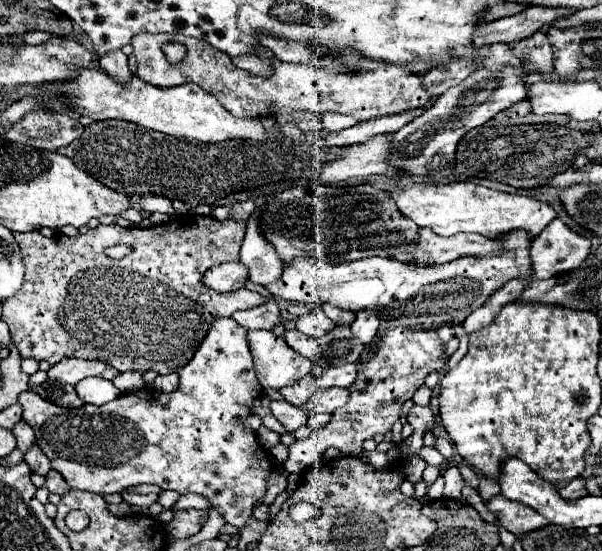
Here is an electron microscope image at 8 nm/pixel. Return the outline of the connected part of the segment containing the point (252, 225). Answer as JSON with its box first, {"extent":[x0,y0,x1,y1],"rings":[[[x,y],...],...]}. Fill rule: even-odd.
{"extent":[240,212,282,286],"rings":[[[254,212],[248,218],[244,244],[240,250],[240,262],[248,268],[250,278],[256,284],[266,286],[266,284],[276,282],[280,278],[282,262],[280,262],[276,250],[272,248],[272,244],[262,236],[260,226],[258,226],[258,218],[260,218],[260,212]]]}

